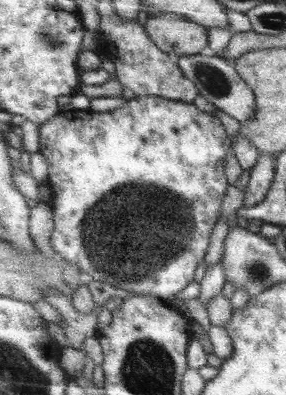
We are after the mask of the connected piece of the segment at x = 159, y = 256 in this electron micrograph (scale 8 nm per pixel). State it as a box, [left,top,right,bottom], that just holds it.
[38,96,230,300]

